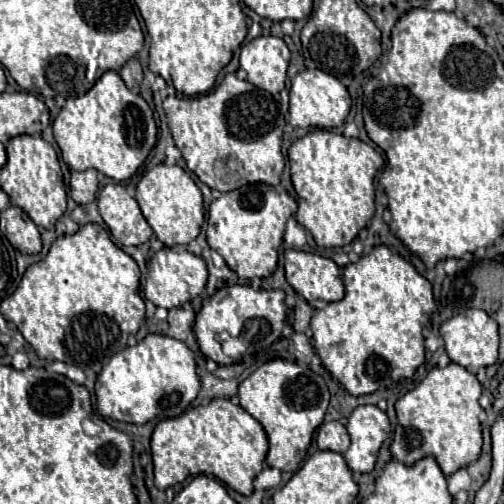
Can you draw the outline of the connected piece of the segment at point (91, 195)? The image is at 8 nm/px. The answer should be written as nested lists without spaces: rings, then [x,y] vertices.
[[[94,168],[84,172],[72,172],[70,176],[70,196],[76,204],[88,204],[96,198],[98,190],[98,172]]]

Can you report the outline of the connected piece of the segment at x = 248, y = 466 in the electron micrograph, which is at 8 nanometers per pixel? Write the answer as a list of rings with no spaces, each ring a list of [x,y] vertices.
[[[214,398],[206,406],[194,406],[182,416],[156,424],[152,434],[154,484],[160,490],[186,480],[188,476],[208,474],[230,486],[242,496],[252,494],[252,480],[264,468],[268,452],[266,432],[242,406],[226,398]]]

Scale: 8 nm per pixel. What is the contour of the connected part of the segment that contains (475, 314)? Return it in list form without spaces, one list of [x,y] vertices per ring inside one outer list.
[[[470,308],[464,314],[452,316],[440,326],[440,336],[450,360],[464,366],[472,374],[476,374],[478,368],[492,366],[498,360],[498,326],[484,310]]]

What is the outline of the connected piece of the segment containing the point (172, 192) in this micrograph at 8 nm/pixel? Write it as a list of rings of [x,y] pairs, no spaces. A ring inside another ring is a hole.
[[[158,164],[144,174],[144,178],[136,186],[136,200],[142,208],[142,214],[150,228],[154,230],[156,238],[166,246],[188,244],[194,240],[204,224],[204,204],[202,192],[194,184],[194,180],[180,168]]]

